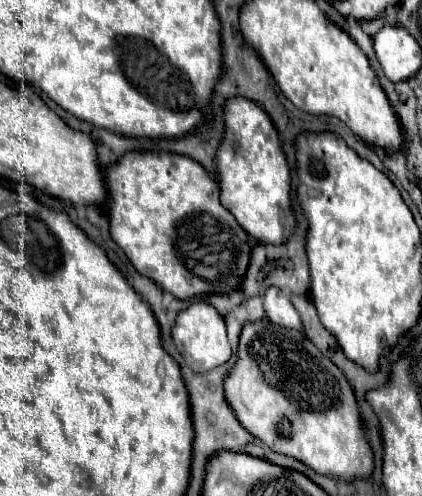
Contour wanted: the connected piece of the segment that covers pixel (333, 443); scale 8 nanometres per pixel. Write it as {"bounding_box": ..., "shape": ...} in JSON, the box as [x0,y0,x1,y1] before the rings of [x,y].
{"bounding_box":[224,320,374,480],"shape":[[[270,320],[250,322],[242,328],[238,362],[224,382],[226,400],[236,412],[238,422],[270,450],[296,458],[318,474],[340,480],[370,478],[374,470],[374,452],[364,434],[364,422],[354,396],[354,388],[342,370],[326,358],[300,330],[286,330]]]}

